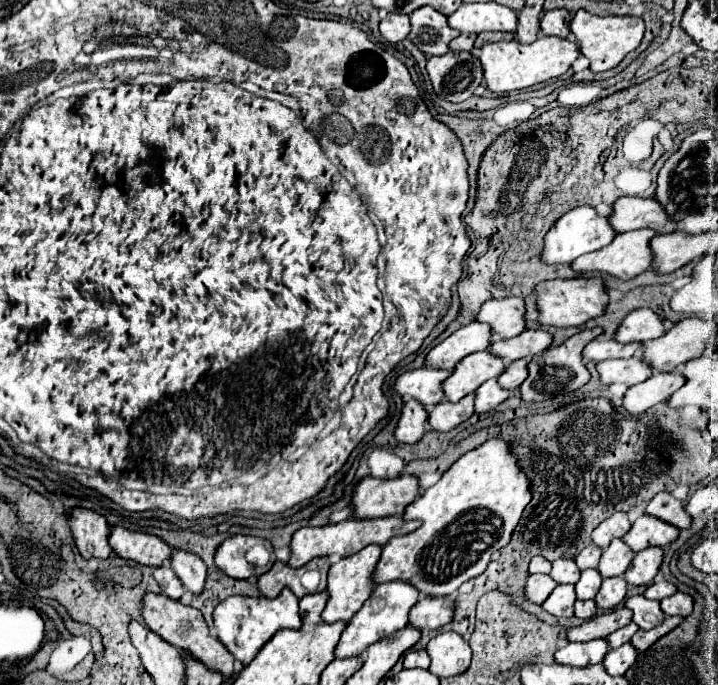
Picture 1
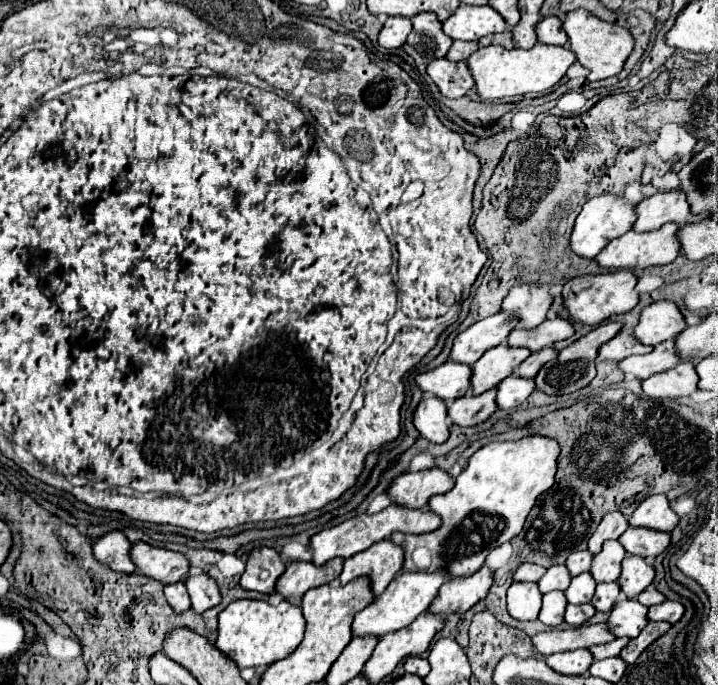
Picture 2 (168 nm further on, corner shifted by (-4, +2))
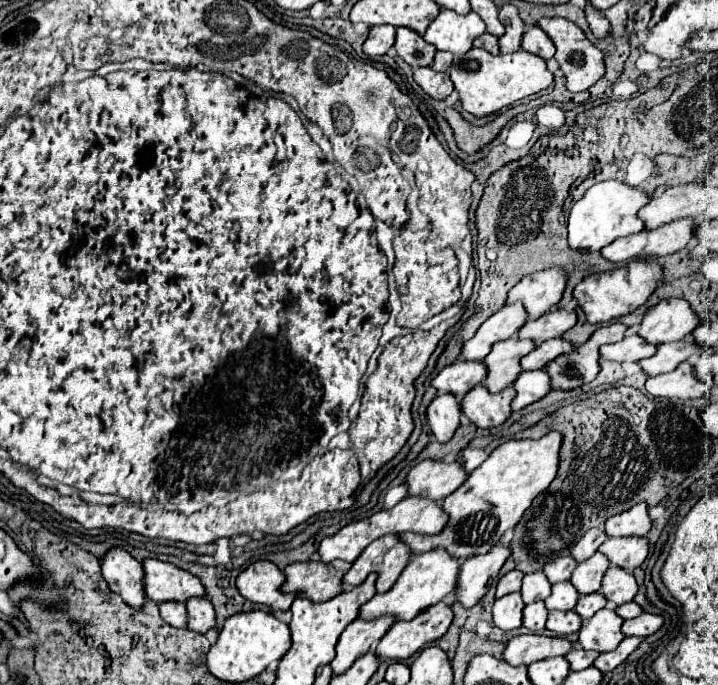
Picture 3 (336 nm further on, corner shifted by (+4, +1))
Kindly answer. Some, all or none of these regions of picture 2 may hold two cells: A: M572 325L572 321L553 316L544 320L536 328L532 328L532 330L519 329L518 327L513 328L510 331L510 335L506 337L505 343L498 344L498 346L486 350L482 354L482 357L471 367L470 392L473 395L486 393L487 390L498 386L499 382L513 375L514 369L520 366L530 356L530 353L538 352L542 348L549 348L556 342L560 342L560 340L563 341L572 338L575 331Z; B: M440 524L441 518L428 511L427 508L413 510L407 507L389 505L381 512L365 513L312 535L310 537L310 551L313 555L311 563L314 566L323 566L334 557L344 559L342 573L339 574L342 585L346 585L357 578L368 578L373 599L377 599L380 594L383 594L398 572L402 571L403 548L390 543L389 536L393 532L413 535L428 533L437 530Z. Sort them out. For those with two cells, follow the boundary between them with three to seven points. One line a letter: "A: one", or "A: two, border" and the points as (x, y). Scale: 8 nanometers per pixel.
A: two, border (505, 343), (512, 347), (526, 347), (531, 352)
B: two, border (388, 539), (380, 539), (344, 559)

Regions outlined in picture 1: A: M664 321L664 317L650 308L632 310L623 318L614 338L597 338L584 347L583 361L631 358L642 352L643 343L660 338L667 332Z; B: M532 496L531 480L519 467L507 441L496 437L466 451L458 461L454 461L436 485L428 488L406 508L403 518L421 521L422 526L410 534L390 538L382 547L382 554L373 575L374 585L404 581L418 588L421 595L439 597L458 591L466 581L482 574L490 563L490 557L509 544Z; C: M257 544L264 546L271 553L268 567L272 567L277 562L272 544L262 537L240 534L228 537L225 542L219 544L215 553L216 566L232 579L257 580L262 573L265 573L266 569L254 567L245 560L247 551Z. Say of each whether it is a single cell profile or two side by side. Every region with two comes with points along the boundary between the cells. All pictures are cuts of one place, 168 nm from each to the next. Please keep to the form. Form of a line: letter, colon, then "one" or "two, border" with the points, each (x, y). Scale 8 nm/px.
A: two, border (613, 338), (621, 342), (640, 341), (642, 343)
B: one
C: one

